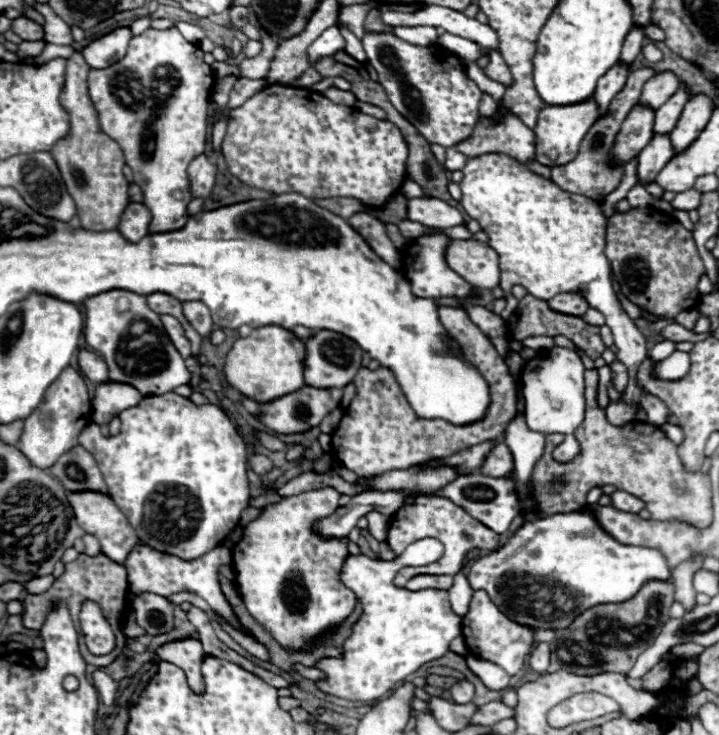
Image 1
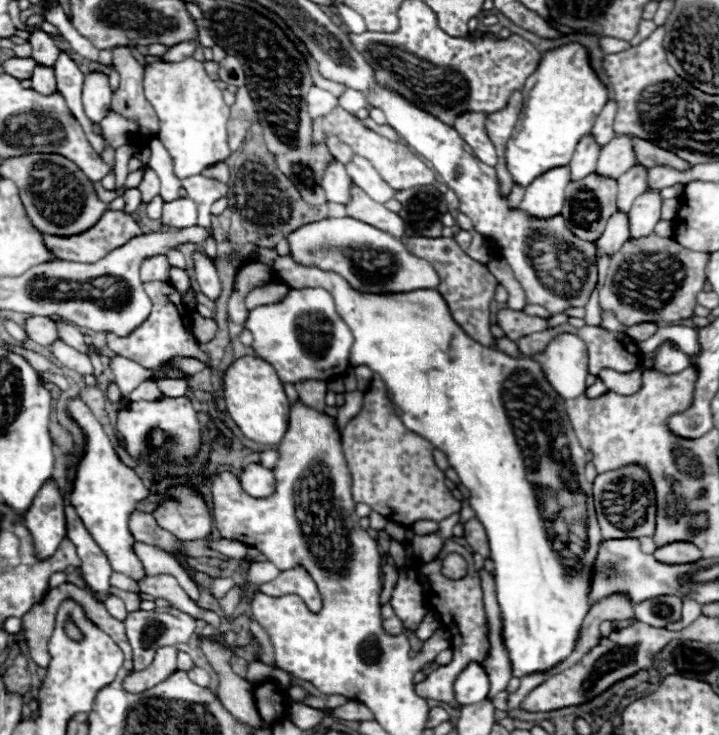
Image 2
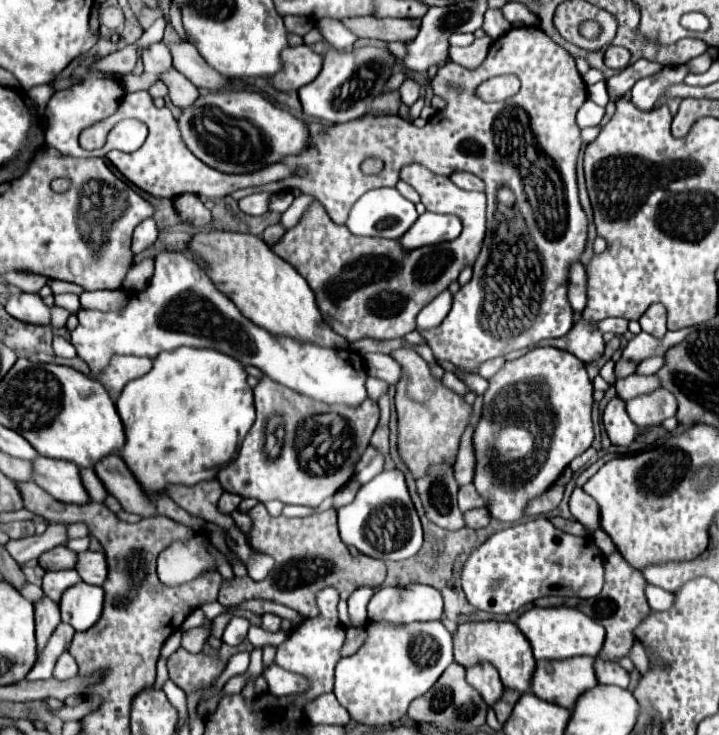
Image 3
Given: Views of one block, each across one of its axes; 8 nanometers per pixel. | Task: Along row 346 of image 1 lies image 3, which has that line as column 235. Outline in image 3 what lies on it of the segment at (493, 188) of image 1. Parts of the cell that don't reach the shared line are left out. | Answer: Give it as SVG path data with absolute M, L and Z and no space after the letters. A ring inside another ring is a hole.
M232 618L224 630L222 642L226 642L228 646L238 646L246 638L248 628L250 628L250 622L246 618Z

